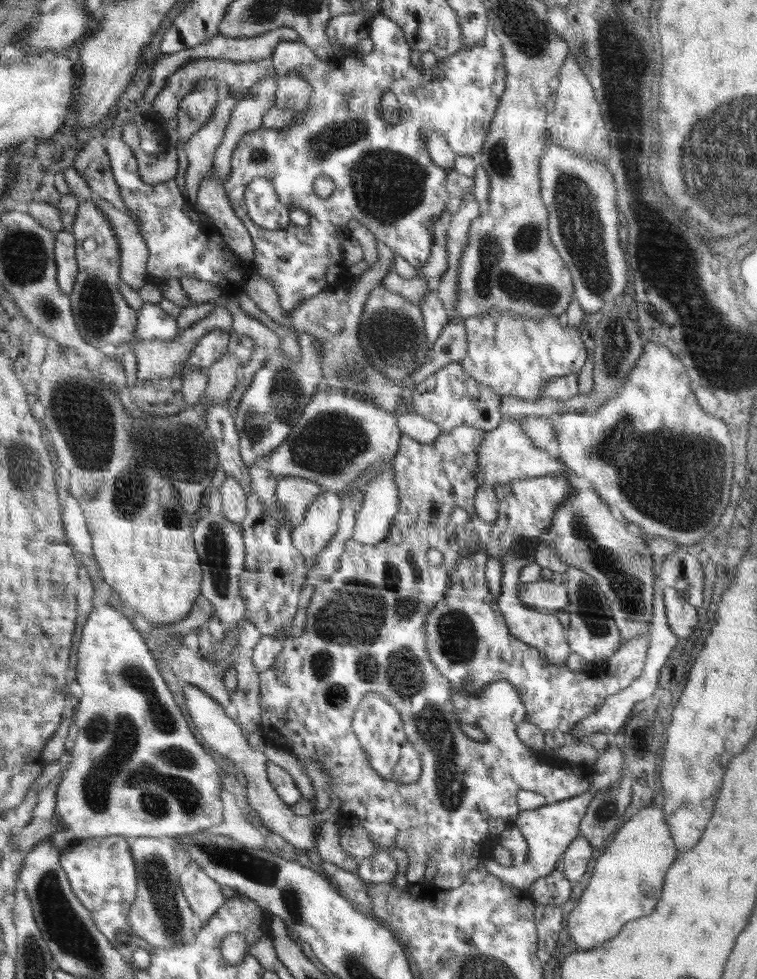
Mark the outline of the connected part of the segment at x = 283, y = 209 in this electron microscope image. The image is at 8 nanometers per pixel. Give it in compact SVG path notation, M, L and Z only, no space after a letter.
M253 178L246 185L244 204L252 222L269 232L278 232L290 226L288 207L276 196L273 184L268 178Z

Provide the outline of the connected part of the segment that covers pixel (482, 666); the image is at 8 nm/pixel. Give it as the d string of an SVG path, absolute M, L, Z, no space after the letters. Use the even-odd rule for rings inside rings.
M462 425L462 426L454 428L454 430L451 430L450 432L447 432L447 433L441 432L432 442L429 442L429 443L423 443L423 442L420 442L419 440L414 440L411 436L401 433L398 450L396 451L396 454L390 460L391 465L393 466L393 479L394 479L394 482L396 483L396 486L398 487L398 492L397 492L399 496L399 503L397 506L398 510L395 512L394 518L392 518L391 520L386 538L384 538L382 542L378 542L378 544L373 544L373 545L356 543L354 539L348 539L346 541L344 552L342 553L342 556L340 558L338 571L331 577L331 579L326 580L326 583L316 586L316 590L314 590L314 596L312 596L312 598L310 598L310 602L306 604L305 611L306 611L307 617L306 617L304 632L302 632L302 635L298 637L290 636L290 637L286 637L285 639L278 639L282 641L282 644L283 644L282 651L276 657L274 663L272 664L270 668L267 668L266 670L263 670L262 672L259 673L259 687L260 687L260 692L261 692L260 709L262 709L260 712L259 730L264 734L265 738L267 739L267 743L271 744L272 746L282 749L283 751L293 753L294 755L298 757L302 757L303 759L305 759L306 757L314 759L316 760L316 762L322 764L322 766L326 770L328 770L327 773L329 774L329 777L331 778L334 794L341 800L341 810L346 811L346 814L342 814L342 816L344 816L344 818L348 816L346 820L351 820L353 824L359 824L360 826L366 828L366 832L368 833L368 837L370 837L370 841L372 841L372 843L374 843L374 845L376 845L377 847L377 849L370 856L367 856L366 858L359 860L359 865L357 866L357 870L356 870L356 873L361 878L361 880L363 880L364 882L368 884L390 883L391 880L395 878L395 876L397 875L397 862L396 860L394 860L394 857L391 857L392 853L387 848L401 848L404 852L406 852L407 859L408 859L408 868L405 874L408 884L423 883L423 880L424 880L423 874L425 873L427 862L436 861L437 865L439 866L439 872L436 873L433 883L444 890L452 890L453 888L458 888L462 884L462 881L465 879L465 876L469 873L469 870L477 868L478 861L481 860L480 852L482 852L482 846L489 845L491 842L498 840L500 834L502 834L502 832L505 831L505 828L510 828L510 824L512 824L512 822L517 819L517 816L519 815L520 810L519 810L519 806L517 805L516 795L520 789L531 790L532 792L542 794L544 797L546 797L546 801L549 804L552 804L554 802L562 802L563 800L578 796L579 794L586 792L586 790L588 790L588 787L590 786L591 780L594 775L592 770L586 769L585 767L572 767L572 768L570 768L570 766L568 766L568 768L551 767L543 763L540 763L540 761L538 761L538 759L536 759L535 755L533 754L534 750L532 750L531 747L527 747L523 742L520 742L520 739L517 737L517 734L516 734L517 726L524 719L527 719L528 722L531 722L532 724L539 726L543 731L558 729L560 730L560 732L563 732L565 734L568 733L570 730L573 730L573 728L577 725L577 722L580 722L580 720L582 720L583 718L586 718L587 716L590 716L596 713L596 711L598 711L598 709L600 709L600 707L604 705L604 701L606 700L606 698L608 698L609 696L612 696L613 694L616 694L617 692L623 691L627 686L630 686L630 684L632 684L632 682L634 682L634 680L636 680L638 676L640 676L640 673L642 672L642 669L643 669L643 663L645 662L646 657L647 657L647 650L649 647L649 628L646 628L646 630L644 630L644 634L642 634L642 636L638 636L638 640L634 638L632 642L622 643L613 654L612 663L606 662L606 661L593 662L589 665L589 667L585 671L578 671L578 672L574 672L573 670L568 669L564 664L562 665L550 664L545 659L545 656L540 654L540 651L537 648L534 648L533 646L530 646L529 644L521 642L520 640L517 640L516 638L514 638L514 636L510 635L510 631L508 631L508 626L505 623L502 613L500 612L500 609L497 606L497 598L492 596L492 594L490 593L489 586L485 578L486 563L488 563L488 560L490 557L502 557L508 554L508 552L512 550L514 544L516 544L517 555L521 555L523 557L535 557L537 548L541 544L543 544L539 536L543 532L546 532L546 529L552 524L552 517L554 516L555 510L560 505L563 505L567 501L567 498L573 493L573 490L576 488L576 481L571 481L570 475L568 475L567 473L567 474L563 474L562 476L558 476L557 474L554 474L554 475L544 475L541 477L525 478L524 480L518 479L516 480L516 482L509 482L506 484L496 483L493 485L493 491L495 492L495 495L498 497L498 500L499 500L499 509L497 510L496 520L491 523L487 523L486 521L483 521L475 512L474 501L475 501L476 491L480 488L480 485L486 482L484 475L482 474L482 472L480 472L480 469L478 468L478 465L477 465L479 448L480 448L480 445L482 444L482 441L484 440L486 433L487 431L485 430L480 430L470 425ZM456 507L460 507L463 510L466 510L469 518L472 518L472 520L469 520L468 524L466 524L466 534L457 534L456 532L458 532L458 528L460 528L460 526L457 526L456 523L453 523L450 519L450 513L452 512L453 508L456 508ZM430 548L436 548L436 550L440 550L440 552L442 552L443 554L443 563L440 566L438 566L438 568L435 568L435 566L430 566L429 561L426 558L426 552L430 550ZM465 679L468 679L470 682L465 684L464 683ZM368 692L378 692L378 694L380 694L384 698L384 700L386 700L389 704L392 704L392 706L396 708L396 711L400 713L400 718L402 719L403 727L404 727L407 739L411 741L411 743L414 745L414 748L419 752L419 755L421 758L421 775L418 777L418 780L415 780L414 782L409 782L408 784L400 784L400 783L394 782L393 780L384 778L382 775L379 775L376 771L373 770L372 765L370 764L370 761L368 760L368 755L366 754L366 751L362 748L360 741L357 739L357 736L355 735L355 732L352 730L352 727L351 727L352 717L354 716L355 711L358 709L358 705L360 705L360 701L364 699L364 696ZM462 722L473 724L476 728L480 728L480 730L483 730L483 733L487 736L487 740L490 740L490 742L488 742L487 740L477 741L468 737L468 735L461 729Z

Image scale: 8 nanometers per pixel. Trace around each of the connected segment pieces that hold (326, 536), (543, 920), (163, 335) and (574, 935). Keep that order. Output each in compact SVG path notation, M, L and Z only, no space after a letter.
M323 490L318 498L307 508L304 520L294 528L286 525L291 531L294 546L302 553L304 559L313 563L315 556L328 544L328 541L336 534L338 530L339 514L344 505L340 495L334 494L328 490Z
M535 903L535 925L537 928L536 956L542 963L552 956L558 934L562 930L564 913L561 905Z
M144 303L138 315L135 338L139 340L173 341L179 334L176 319L168 315L158 303Z
M654 802L641 808L619 827L604 854L596 860L593 874L567 920L571 942L576 942L578 950L596 948L614 938L626 923L648 916L661 897L666 876L662 870L668 870L678 855L663 810Z

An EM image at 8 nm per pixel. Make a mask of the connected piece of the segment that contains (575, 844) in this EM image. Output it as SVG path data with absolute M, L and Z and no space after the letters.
M579 835L562 854L558 869L566 875L571 884L578 882L586 872L586 864L592 856L592 851L593 846L588 839Z

